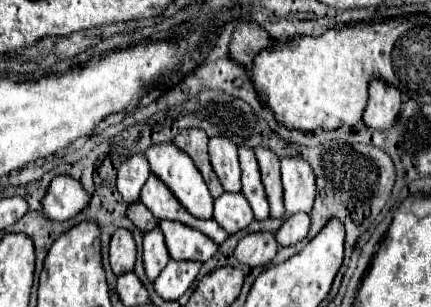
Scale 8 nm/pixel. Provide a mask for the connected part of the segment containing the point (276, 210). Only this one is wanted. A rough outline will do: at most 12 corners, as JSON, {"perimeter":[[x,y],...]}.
{"perimeter":[[258,146],[270,218],[284,216],[278,156]]}

